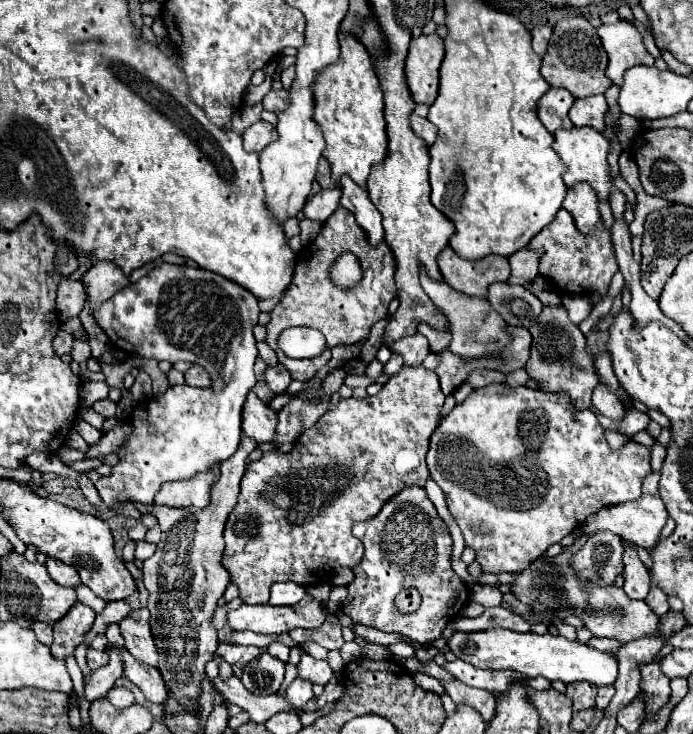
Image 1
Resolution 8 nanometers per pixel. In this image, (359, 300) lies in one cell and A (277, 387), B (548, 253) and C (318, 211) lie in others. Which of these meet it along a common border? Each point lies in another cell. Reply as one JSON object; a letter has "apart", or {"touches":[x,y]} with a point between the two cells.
{"A":{"touches":[287,369]},"B":"apart","C":{"touches":[331,214]}}

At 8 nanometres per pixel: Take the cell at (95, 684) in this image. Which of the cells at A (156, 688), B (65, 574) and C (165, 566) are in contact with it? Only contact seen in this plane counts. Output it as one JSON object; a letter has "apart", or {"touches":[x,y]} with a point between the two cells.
{"A":{"touches":[122,661]},"B":"apart","C":"apart"}

